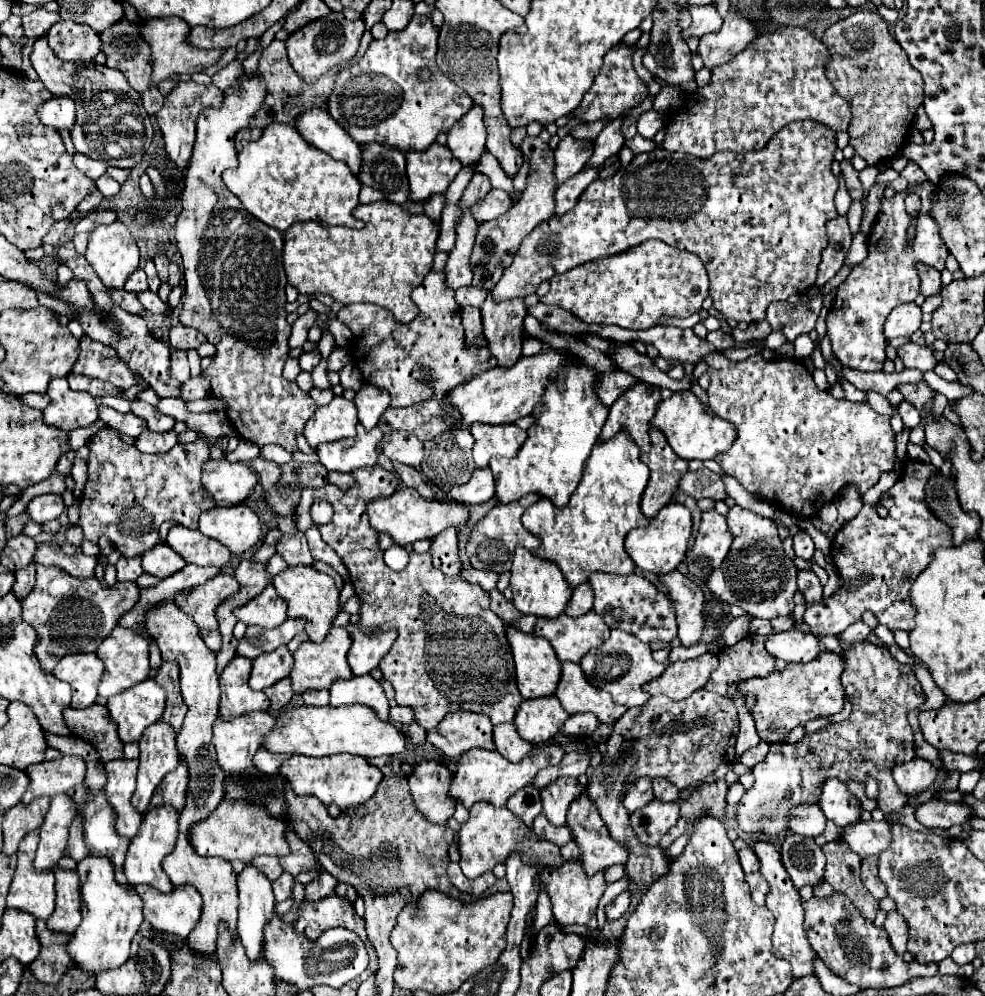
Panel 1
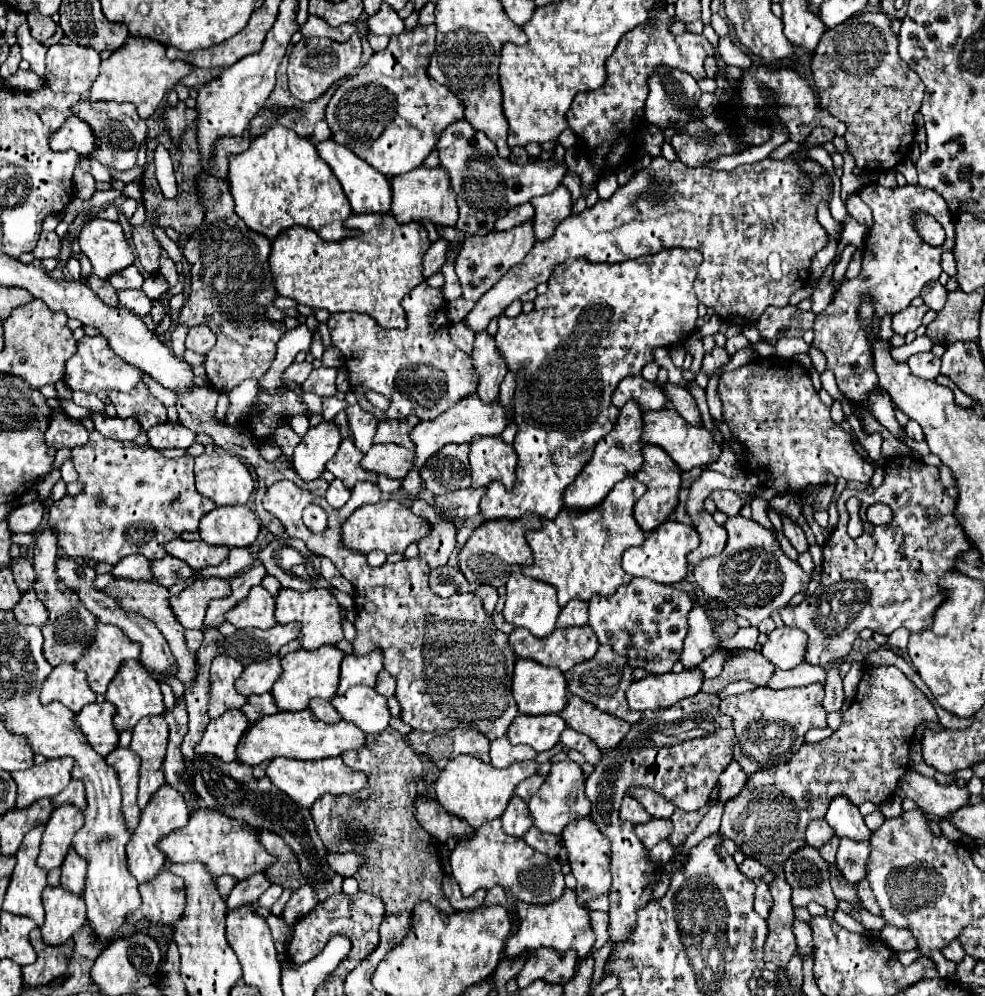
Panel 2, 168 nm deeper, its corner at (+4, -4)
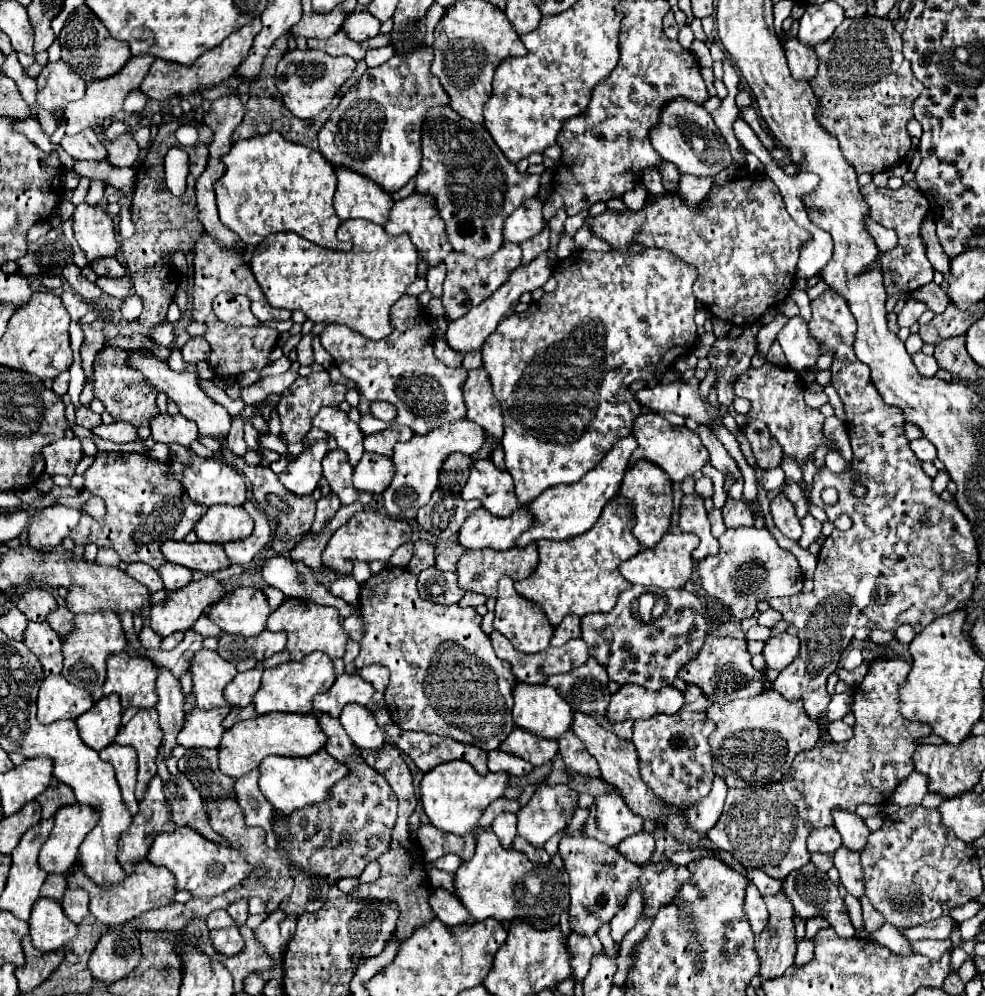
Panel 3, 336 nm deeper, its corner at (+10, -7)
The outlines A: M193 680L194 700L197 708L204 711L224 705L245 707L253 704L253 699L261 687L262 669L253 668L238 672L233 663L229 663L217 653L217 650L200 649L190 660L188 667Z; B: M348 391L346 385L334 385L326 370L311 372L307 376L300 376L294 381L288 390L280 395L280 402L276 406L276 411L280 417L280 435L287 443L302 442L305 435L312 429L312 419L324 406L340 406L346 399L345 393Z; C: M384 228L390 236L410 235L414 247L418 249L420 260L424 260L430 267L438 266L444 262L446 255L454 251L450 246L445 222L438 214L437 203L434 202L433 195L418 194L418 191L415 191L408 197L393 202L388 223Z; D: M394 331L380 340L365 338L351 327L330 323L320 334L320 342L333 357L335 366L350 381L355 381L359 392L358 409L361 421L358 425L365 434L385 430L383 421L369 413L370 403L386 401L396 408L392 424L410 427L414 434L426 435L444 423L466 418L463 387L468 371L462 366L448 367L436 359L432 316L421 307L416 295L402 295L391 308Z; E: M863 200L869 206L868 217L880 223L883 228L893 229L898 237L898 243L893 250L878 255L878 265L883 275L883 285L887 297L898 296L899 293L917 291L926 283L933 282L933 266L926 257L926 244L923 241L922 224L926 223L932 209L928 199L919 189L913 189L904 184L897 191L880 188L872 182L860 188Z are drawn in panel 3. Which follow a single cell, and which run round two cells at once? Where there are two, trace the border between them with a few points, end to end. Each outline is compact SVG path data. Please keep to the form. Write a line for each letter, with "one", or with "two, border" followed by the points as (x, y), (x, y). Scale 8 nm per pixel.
A: two, border (238, 672), (223, 690), (223, 696), (230, 704)
B: one
C: one
D: one
E: one

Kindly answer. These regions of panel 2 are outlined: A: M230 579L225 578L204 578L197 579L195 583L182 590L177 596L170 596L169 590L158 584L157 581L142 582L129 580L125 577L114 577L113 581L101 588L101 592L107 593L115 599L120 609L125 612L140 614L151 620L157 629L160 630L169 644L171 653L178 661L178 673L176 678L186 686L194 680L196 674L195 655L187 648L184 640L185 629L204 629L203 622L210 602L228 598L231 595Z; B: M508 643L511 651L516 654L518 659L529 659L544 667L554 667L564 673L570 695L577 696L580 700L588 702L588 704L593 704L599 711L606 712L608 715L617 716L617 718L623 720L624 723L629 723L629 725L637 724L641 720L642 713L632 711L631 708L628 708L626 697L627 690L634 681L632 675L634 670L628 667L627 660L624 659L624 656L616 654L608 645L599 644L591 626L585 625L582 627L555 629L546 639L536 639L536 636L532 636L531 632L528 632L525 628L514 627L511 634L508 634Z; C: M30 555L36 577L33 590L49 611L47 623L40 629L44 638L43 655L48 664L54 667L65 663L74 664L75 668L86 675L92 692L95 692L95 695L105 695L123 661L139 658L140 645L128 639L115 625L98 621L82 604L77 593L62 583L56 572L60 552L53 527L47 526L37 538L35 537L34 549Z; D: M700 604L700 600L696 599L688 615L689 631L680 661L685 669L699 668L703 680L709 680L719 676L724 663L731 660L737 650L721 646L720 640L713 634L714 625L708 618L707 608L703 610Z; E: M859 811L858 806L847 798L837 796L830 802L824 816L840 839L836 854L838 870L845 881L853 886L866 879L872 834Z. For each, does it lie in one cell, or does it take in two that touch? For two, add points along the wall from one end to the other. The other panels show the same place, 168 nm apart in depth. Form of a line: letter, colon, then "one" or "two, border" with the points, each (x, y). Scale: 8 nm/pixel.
A: two, border (170, 596), (168, 605), (175, 619), (184, 629)
B: two, border (600, 645), (589, 659), (577, 663), (563, 672)
C: two, border (98, 621), (95, 624), (91, 641), (74, 663)
D: two, border (725, 661), (723, 654), (719, 651), (707, 657), (698, 667)
E: two, border (840, 839), (846, 836), (851, 839), (867, 839), (869, 841)

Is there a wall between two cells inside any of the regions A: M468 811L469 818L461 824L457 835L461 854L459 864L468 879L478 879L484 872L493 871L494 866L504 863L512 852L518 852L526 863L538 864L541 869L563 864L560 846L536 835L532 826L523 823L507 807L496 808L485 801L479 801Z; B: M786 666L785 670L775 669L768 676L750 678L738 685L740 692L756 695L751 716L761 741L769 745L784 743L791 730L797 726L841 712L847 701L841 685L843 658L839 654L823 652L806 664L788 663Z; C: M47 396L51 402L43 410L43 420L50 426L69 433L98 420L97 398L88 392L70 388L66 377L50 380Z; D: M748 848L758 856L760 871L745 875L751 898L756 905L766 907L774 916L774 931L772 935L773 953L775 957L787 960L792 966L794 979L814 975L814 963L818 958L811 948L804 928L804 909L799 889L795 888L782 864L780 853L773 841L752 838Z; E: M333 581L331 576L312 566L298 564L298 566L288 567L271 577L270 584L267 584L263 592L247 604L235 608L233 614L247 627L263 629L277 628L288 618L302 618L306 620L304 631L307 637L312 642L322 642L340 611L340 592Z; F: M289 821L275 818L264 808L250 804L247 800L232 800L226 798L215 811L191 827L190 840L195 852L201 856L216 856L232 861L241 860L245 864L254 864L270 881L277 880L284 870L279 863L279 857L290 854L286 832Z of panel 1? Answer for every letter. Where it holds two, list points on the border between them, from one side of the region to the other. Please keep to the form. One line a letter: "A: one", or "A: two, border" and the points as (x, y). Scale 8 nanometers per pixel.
A: one
B: one
C: one
D: two, border (760, 871), (767, 883), (764, 897), (766, 906)
E: two, border (270, 582), (285, 600), (287, 607), (286, 615), (288, 617)
F: two, border (278, 857), (275, 855), (259, 854), (252, 862)

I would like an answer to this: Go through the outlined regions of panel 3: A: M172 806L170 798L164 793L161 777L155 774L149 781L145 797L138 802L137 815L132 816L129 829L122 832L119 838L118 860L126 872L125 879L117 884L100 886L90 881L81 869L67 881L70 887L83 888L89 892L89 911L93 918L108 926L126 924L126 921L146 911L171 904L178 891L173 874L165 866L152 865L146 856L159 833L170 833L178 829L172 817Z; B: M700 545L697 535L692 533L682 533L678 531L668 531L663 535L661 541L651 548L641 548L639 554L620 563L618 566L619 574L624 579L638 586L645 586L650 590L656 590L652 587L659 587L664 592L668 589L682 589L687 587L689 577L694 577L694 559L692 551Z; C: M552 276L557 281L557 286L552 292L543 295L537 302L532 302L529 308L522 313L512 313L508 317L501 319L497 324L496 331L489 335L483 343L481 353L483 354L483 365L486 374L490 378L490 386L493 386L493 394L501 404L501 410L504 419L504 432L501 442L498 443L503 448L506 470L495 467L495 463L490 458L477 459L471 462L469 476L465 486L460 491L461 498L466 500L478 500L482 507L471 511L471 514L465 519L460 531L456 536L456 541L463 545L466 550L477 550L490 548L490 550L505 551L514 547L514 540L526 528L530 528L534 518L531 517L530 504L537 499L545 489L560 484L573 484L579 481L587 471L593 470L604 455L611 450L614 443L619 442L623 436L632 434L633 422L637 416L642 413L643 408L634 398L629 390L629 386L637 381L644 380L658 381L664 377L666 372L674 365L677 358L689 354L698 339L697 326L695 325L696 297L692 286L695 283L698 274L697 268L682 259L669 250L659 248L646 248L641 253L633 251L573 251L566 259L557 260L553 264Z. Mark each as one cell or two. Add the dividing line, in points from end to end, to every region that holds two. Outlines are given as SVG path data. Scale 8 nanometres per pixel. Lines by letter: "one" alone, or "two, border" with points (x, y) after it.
A: two, border (145, 858), (137, 858), (133, 862), (132, 872), (126, 876)
B: one
C: two, border (505, 470), (513, 478), (513, 487), (518, 507), (506, 517), (498, 517), (482, 506)

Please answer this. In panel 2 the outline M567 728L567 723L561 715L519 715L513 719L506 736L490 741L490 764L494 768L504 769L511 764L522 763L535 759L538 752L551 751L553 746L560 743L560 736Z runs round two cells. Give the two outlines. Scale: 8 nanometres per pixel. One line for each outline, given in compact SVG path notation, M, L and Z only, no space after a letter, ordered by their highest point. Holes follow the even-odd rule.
M519 715L510 724L506 738L512 745L526 745L536 752L551 751L560 743L560 736L567 728L561 715Z
M506 736L490 741L490 764L494 768L504 769L511 764L535 759L538 752L526 745L512 745Z

